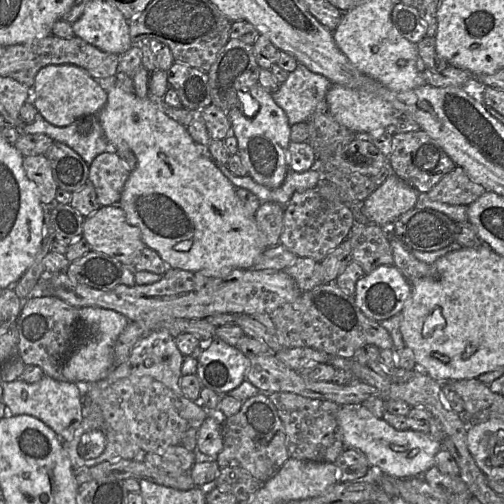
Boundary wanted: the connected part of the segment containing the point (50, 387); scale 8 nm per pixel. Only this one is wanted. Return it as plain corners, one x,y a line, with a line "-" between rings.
45,376
38,382
26,383
20,379
3,382
1,401
13,415
30,415
49,426
62,441
73,438
75,430
82,423
81,387
92,383
71,383

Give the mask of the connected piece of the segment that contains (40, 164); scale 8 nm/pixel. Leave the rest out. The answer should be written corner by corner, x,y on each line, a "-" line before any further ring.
45,155
27,156
23,159
26,176
32,181
44,205
55,203
58,186
53,178
51,165

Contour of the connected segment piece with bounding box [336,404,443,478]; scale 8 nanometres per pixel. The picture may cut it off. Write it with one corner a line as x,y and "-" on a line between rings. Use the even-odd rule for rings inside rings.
361,404
340,406
336,418
345,448
354,448
364,453
371,469
375,469
377,473
397,478
422,477
427,470
435,466
436,455
443,448
441,442
422,432
396,430

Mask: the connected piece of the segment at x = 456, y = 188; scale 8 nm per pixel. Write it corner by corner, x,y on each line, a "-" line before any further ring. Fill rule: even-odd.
455,166
427,192
427,196
450,205
469,206
485,192
485,188
474,182
463,168

